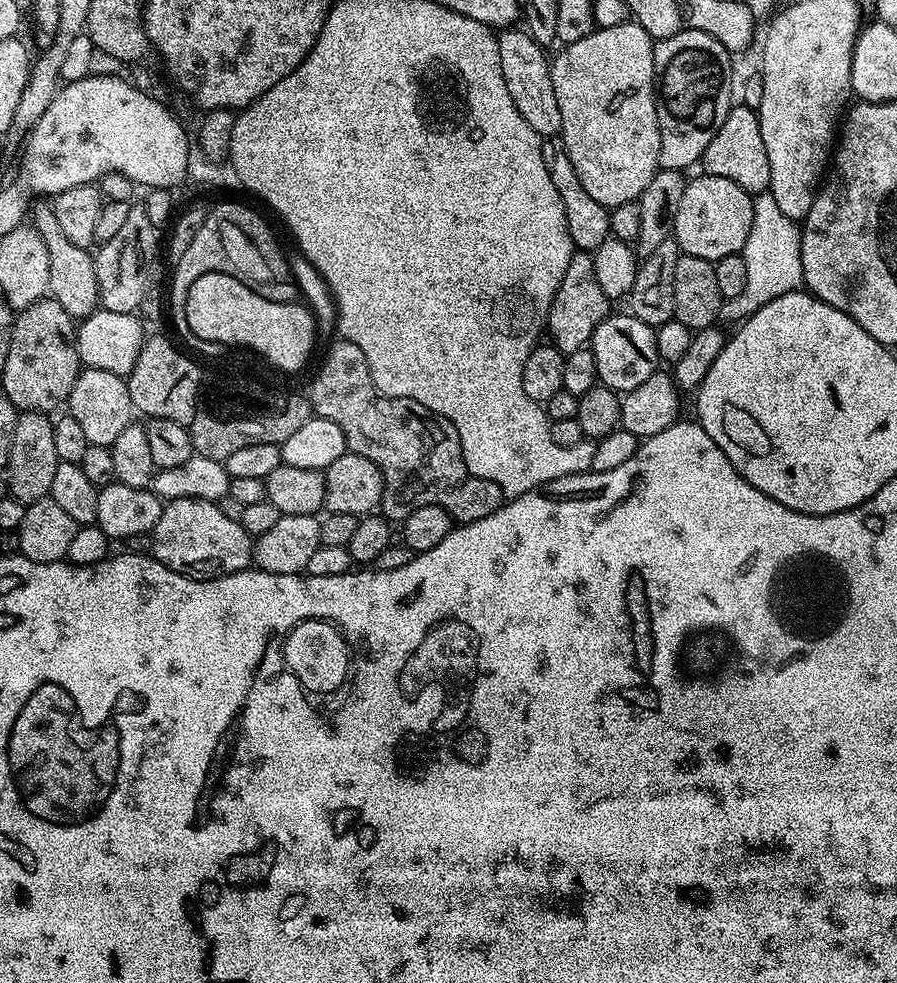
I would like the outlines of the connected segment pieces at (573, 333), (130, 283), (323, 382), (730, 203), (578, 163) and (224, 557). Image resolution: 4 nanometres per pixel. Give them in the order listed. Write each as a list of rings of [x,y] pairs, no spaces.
[[[573,251],[570,266],[566,266],[566,274],[562,274],[562,282],[558,286],[558,294],[554,294],[554,302],[550,306],[550,314],[546,332],[551,343],[562,353],[570,353],[579,348],[589,347],[594,330],[610,314],[610,301],[602,294],[602,286],[598,286],[598,278],[594,278],[594,262],[591,252]]]
[[[132,206],[126,222],[109,241],[95,249],[94,274],[98,274],[98,294],[100,308],[114,314],[135,313],[142,298],[150,290],[148,279],[152,276],[152,263],[156,260],[156,247],[159,246],[158,229],[150,218],[146,218],[143,206]]]
[[[340,338],[337,344],[329,350],[324,356],[324,361],[320,364],[320,369],[316,372],[316,377],[312,380],[312,392],[310,391],[310,399],[312,401],[312,411],[322,418],[330,418],[330,422],[335,422],[342,429],[342,434],[346,434],[346,442],[348,443],[348,451],[358,454],[362,458],[370,458],[370,462],[374,462],[374,466],[378,466],[378,470],[384,479],[384,493],[380,499],[379,511],[383,513],[389,521],[403,522],[408,515],[414,510],[418,510],[418,506],[442,506],[442,510],[446,510],[451,514],[453,521],[457,525],[469,524],[470,522],[478,522],[478,518],[486,518],[490,514],[494,514],[506,502],[504,491],[494,482],[490,482],[486,478],[478,478],[472,476],[470,470],[466,466],[466,462],[462,458],[462,446],[458,434],[454,430],[454,426],[441,416],[436,416],[430,410],[426,410],[424,401],[411,400],[410,398],[394,398],[390,394],[379,392],[376,388],[374,377],[370,374],[370,366],[366,366],[366,354],[362,350],[358,350],[358,346],[354,346],[354,342]]]
[[[697,174],[689,179],[682,190],[682,203],[674,218],[672,235],[681,253],[694,258],[718,261],[727,256],[743,253],[750,226],[754,222],[753,197],[742,186],[734,186],[730,178]]]
[[[629,22],[622,26],[597,28],[595,32],[586,34],[586,38],[581,38],[578,42],[563,45],[559,49],[561,52],[556,57],[553,55],[550,60],[552,81],[554,82],[554,98],[558,98],[558,110],[562,114],[562,126],[558,133],[559,139],[562,141],[564,151],[567,152],[570,162],[578,174],[578,182],[582,182],[585,190],[594,197],[594,202],[602,202],[602,206],[609,210],[623,204],[639,201],[642,190],[646,190],[650,178],[654,178],[654,174],[660,168],[660,131],[658,130],[658,114],[656,113],[658,93],[656,90],[653,43],[652,36],[646,34],[646,30],[642,30],[640,24]]]
[[[178,498],[167,501],[150,535],[152,555],[183,576],[229,576],[231,572],[245,571],[252,564],[253,537],[241,524],[226,518],[210,500]]]

